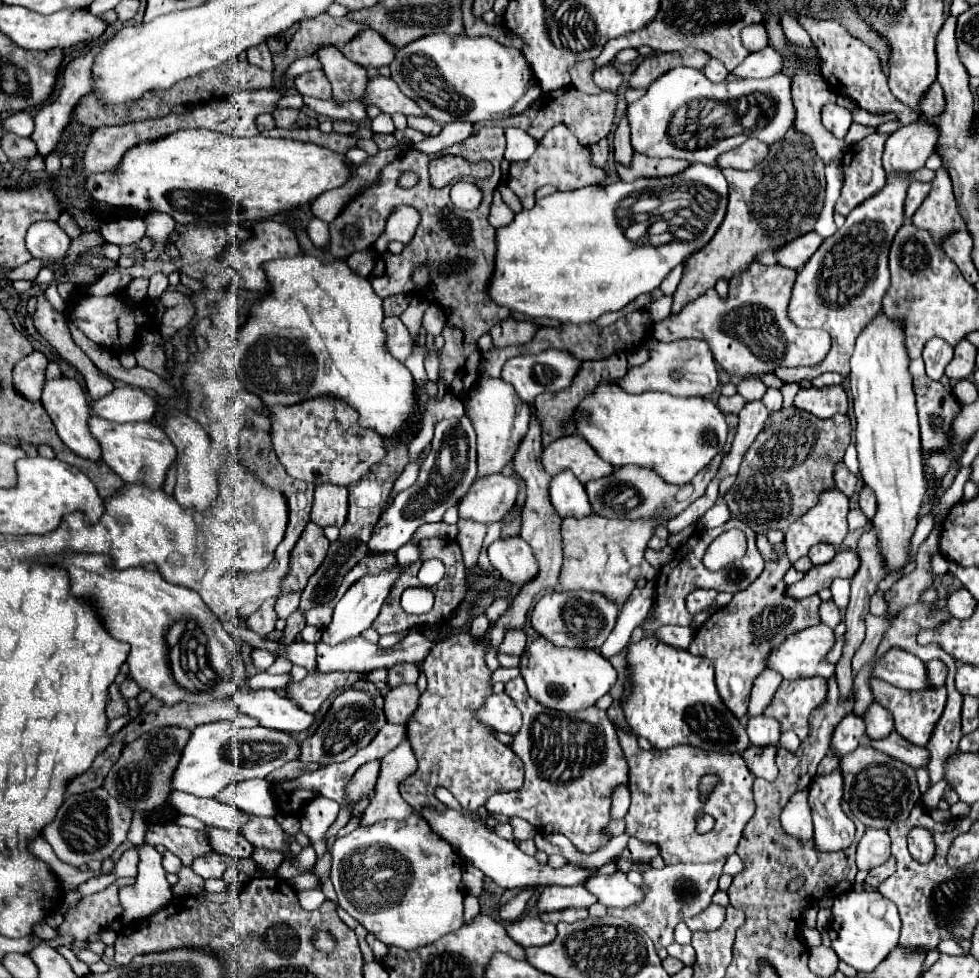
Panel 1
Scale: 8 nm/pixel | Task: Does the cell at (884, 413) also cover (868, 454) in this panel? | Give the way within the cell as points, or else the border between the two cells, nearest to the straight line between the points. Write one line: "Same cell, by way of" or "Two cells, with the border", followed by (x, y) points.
Same cell, by way of (867, 431)

